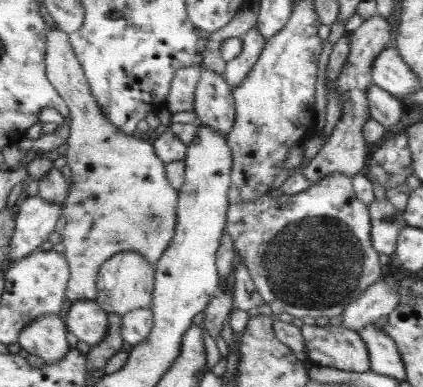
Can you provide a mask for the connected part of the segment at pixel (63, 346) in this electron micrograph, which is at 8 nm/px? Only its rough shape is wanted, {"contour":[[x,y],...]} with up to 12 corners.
{"contour":[[48,314],[19,343],[52,365],[71,353],[64,315]]}

